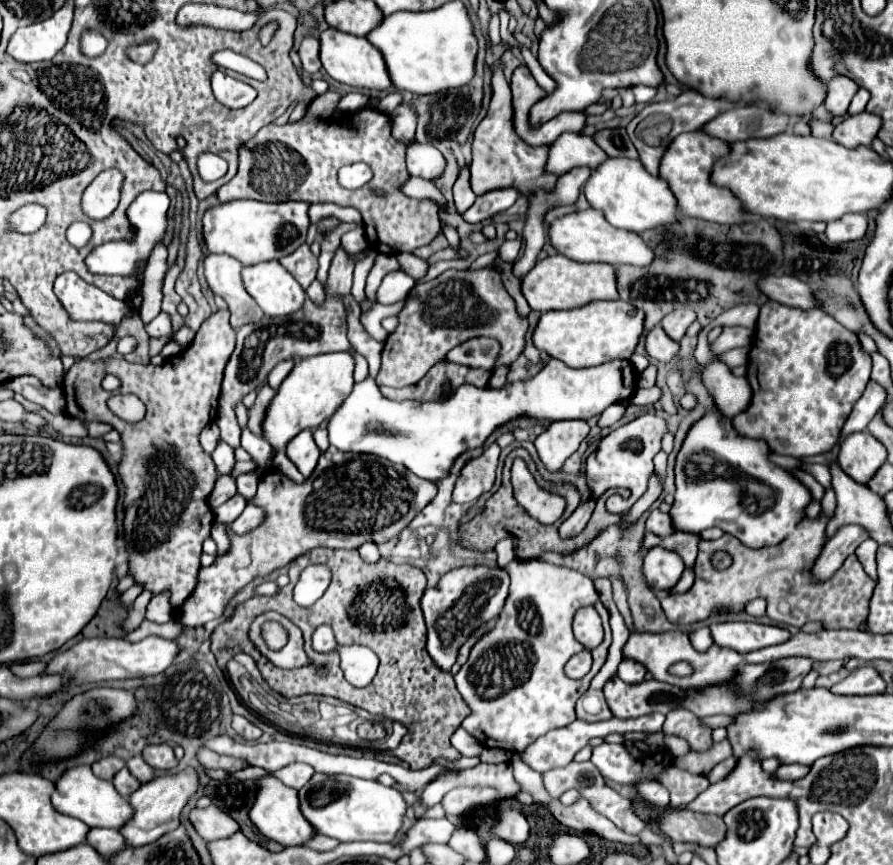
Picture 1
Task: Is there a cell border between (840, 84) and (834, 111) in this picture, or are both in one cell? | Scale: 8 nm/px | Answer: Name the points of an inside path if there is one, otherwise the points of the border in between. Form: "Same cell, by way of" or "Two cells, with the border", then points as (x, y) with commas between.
Same cell, by way of (835, 98)

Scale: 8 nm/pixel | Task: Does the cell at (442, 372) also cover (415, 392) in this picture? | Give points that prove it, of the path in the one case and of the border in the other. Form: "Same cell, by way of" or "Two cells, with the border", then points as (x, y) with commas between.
Same cell, by way of (423, 396)

